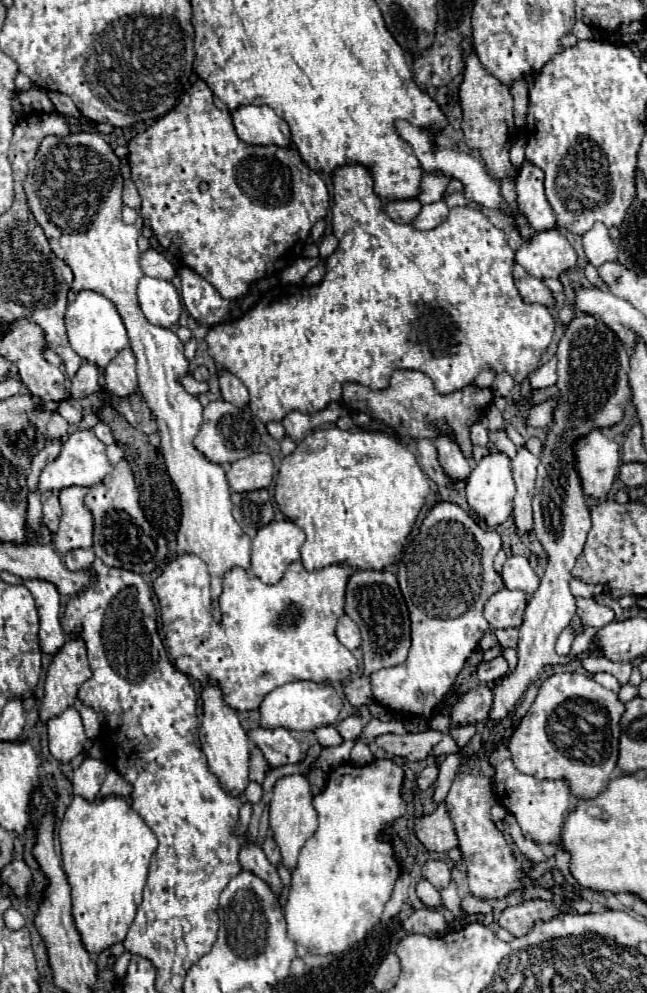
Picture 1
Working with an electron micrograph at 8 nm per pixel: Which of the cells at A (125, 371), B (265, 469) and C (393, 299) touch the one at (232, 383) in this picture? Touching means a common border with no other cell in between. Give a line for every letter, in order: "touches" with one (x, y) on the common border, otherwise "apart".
A: apart
B: apart
C: touches (240, 380)

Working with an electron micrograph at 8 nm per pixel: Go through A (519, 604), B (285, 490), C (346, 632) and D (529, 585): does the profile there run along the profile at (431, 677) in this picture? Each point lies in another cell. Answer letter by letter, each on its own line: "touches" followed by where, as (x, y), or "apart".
A: touches (484, 605)
B: touches (402, 551)
C: apart
D: touches (502, 580)

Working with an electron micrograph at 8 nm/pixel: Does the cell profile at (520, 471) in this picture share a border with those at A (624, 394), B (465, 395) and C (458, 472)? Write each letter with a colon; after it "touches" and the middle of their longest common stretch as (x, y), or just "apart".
A: touches (533, 494)
B: apart
C: apart

